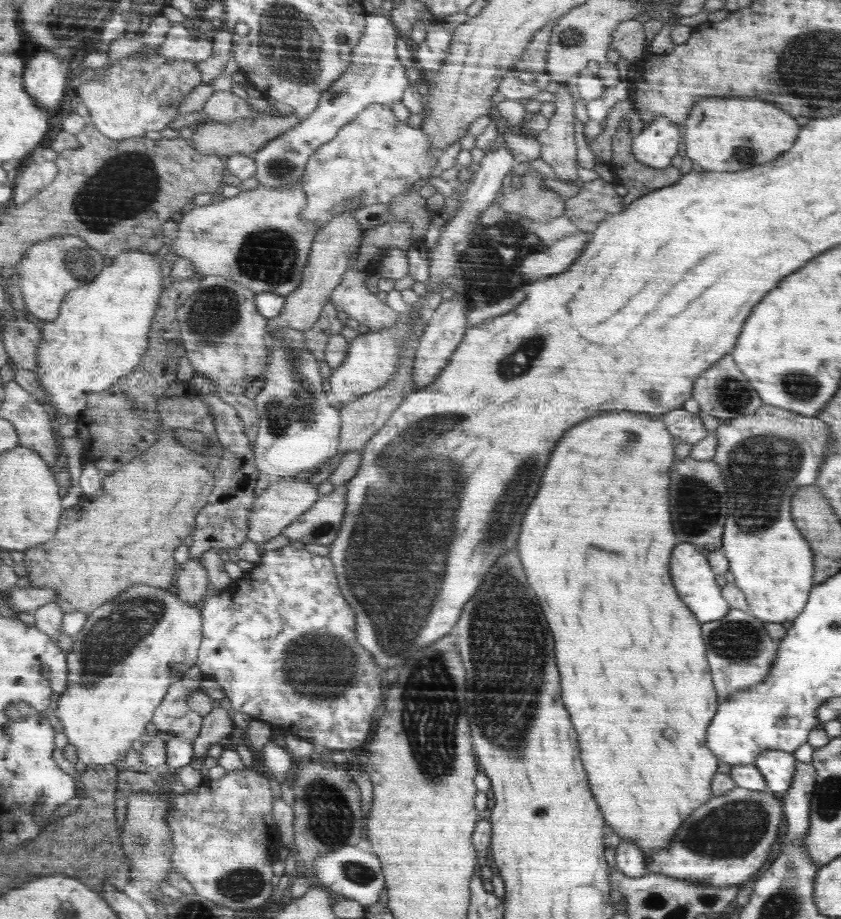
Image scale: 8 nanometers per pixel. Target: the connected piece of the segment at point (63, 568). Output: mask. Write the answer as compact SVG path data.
M184 383L181 386L173 385L172 394L168 395L168 400L164 400L164 424L168 424L168 438L162 439L154 447L151 447L144 456L134 459L122 469L110 474L106 474L104 486L95 495L83 494L80 502L63 514L60 530L52 541L40 544L35 548L30 548L25 552L24 564L27 568L28 578L30 578L31 586L48 587L58 591L58 600L56 603L62 607L64 612L82 611L86 612L90 617L94 611L103 607L104 604L116 599L116 597L128 591L128 588L138 583L148 583L162 589L175 589L178 575L178 562L174 558L176 548L184 545L184 540L188 536L193 536L197 529L197 520L199 514L211 502L212 493L217 486L217 471L220 468L223 458L225 457L226 447L220 440L220 432L217 431L216 416L212 415L212 406L207 402L207 395L204 392L197 391L192 383Z

